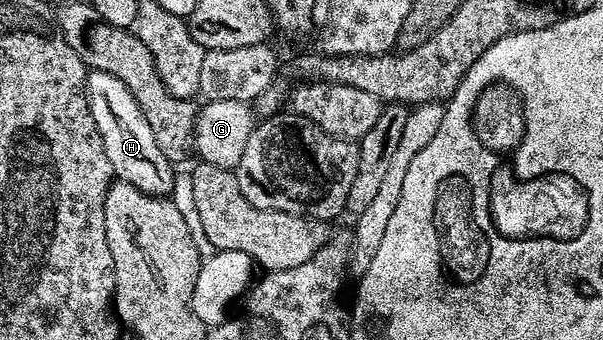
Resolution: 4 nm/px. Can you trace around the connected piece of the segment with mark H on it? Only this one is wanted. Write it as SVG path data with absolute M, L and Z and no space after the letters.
M89 71L85 76L85 96L114 176L148 195L172 196L174 164L159 153L159 145L155 145L155 137L151 134L151 125L147 125L147 117L143 117L139 105L135 105L131 89L127 89L119 77L111 77L111 73Z

